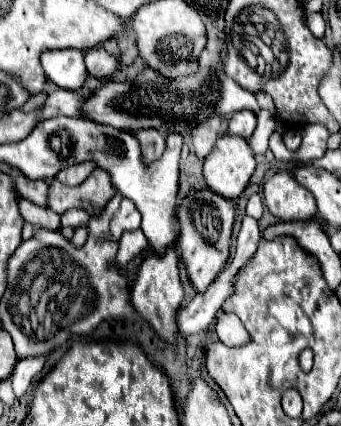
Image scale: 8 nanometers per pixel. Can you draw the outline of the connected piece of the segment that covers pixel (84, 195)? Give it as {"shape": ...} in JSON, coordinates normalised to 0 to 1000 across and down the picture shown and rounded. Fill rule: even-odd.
{"shape":[[[276,394],[270,408],[235,432],[235,437],[188,437],[164,418],[147,423],[141,446],[141,484],[164,493],[170,502],[188,502],[194,493],[235,488],[252,493],[264,507],[293,507],[317,469],[340,455],[340,441],[299,394]]]}

